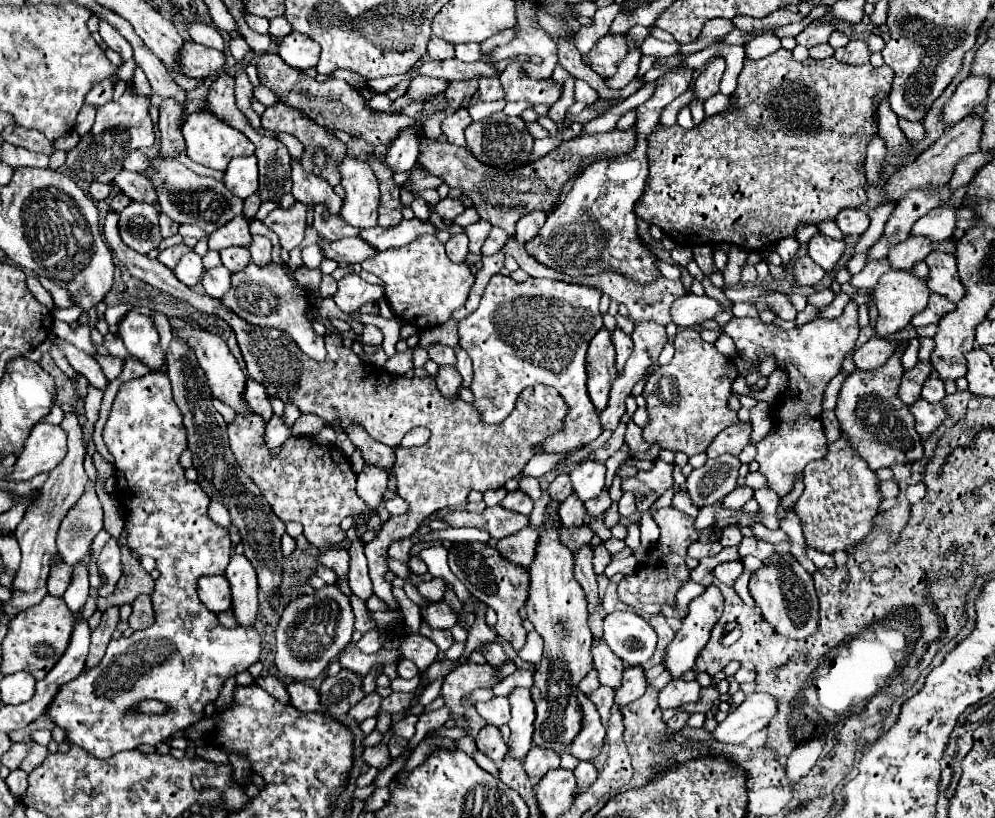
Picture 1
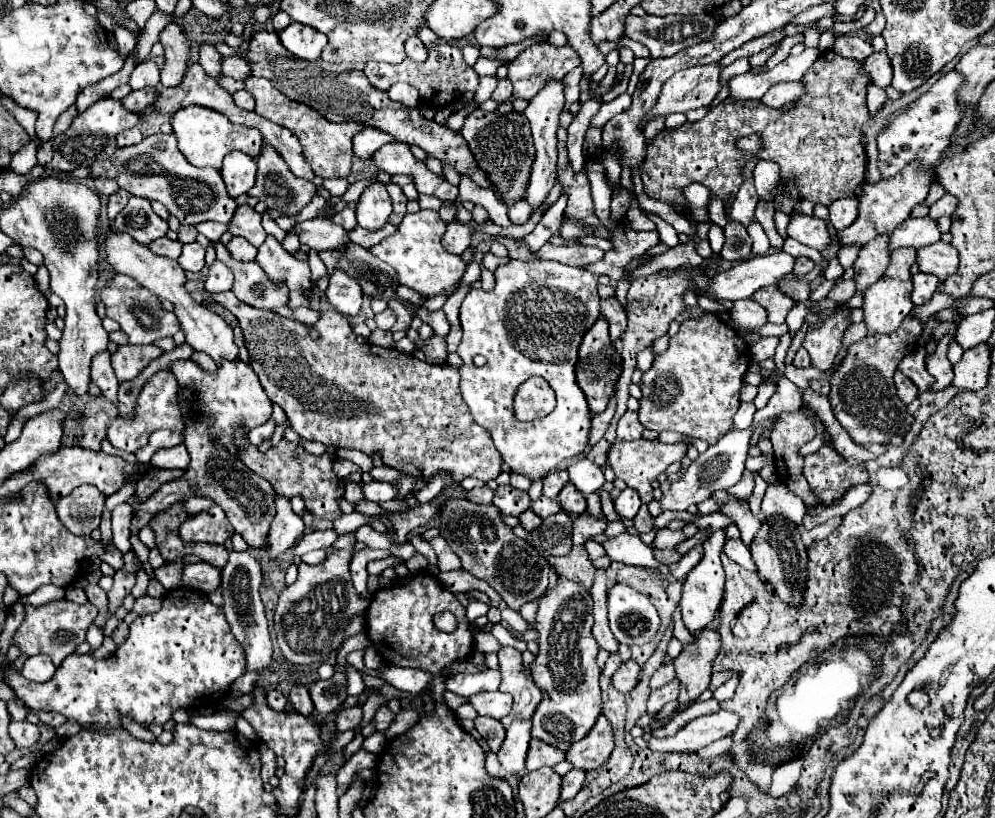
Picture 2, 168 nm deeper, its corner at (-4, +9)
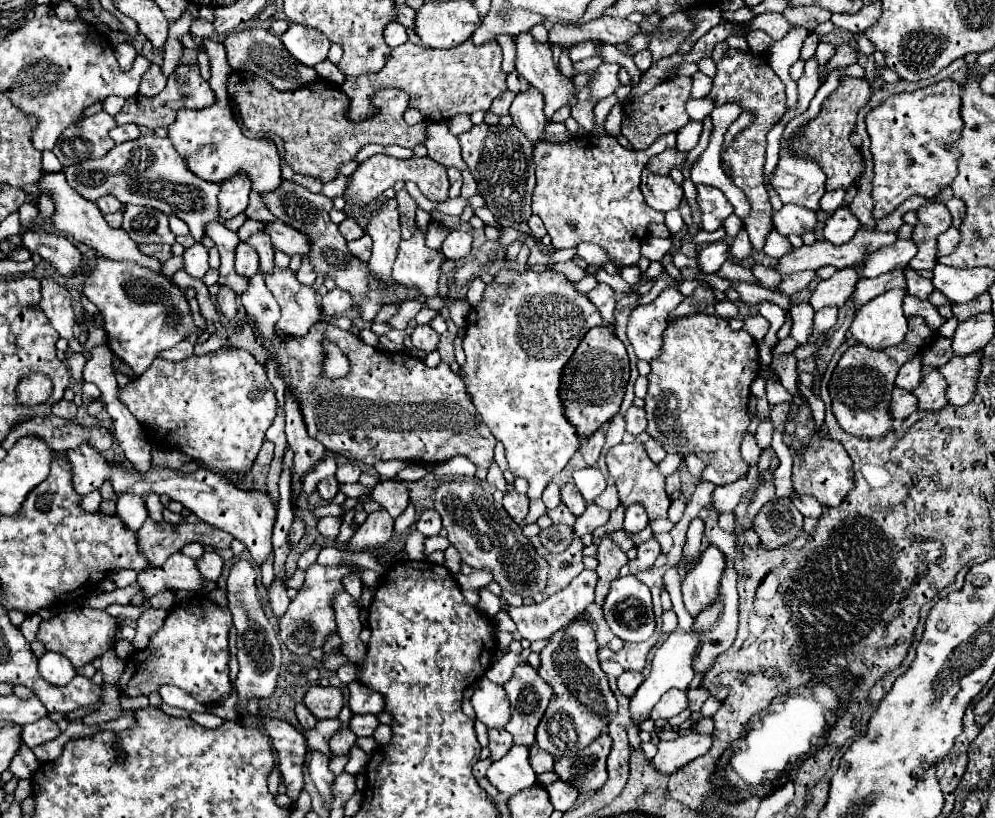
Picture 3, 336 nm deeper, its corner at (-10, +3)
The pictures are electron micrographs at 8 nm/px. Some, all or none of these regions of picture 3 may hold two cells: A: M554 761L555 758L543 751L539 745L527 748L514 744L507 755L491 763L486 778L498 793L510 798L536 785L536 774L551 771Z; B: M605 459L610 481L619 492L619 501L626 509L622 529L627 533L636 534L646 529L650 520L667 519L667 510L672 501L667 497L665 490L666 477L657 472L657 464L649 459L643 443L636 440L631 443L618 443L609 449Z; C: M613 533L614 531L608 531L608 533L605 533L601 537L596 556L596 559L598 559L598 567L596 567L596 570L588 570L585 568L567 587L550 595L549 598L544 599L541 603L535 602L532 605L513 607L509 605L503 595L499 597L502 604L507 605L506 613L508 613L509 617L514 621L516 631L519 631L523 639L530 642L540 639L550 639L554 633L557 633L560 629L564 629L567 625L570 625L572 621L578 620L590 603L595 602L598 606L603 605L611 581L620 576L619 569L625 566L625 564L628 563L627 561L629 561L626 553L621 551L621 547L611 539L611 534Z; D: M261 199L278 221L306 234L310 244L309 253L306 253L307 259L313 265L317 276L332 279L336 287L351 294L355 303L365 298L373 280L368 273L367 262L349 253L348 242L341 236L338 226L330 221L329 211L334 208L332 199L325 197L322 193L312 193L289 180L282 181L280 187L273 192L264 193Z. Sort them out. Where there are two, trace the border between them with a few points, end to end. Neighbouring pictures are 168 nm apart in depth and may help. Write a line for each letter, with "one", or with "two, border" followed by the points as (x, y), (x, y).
A: two, border (529, 748), (528, 763), (536, 773)
B: two, border (626, 510), (632, 504), (639, 504), (644, 509), (649, 520)
C: two, border (596, 570), (595, 586), (595, 601)
D: one

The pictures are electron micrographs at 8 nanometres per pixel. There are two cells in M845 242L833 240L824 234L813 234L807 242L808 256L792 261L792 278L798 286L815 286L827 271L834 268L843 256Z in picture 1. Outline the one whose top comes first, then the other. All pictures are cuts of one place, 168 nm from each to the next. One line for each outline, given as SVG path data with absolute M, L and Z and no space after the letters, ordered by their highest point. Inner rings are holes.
M813 234L807 242L807 254L823 270L830 271L834 268L843 256L845 242L833 240L824 234Z
M809 255L793 260L792 264L792 278L800 287L815 286L826 275L826 271L815 264Z

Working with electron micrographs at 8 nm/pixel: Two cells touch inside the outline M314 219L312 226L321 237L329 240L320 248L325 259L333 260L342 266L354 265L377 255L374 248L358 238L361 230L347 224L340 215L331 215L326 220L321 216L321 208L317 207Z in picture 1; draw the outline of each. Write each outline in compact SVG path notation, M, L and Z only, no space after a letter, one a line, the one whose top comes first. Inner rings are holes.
M315 208L315 220L313 225L321 237L329 241L339 240L340 238L358 237L361 233L359 228L347 224L340 215L330 216L324 219L321 216L321 208Z
M358 237L340 238L329 241L321 246L325 259L333 260L338 265L348 265L363 262L377 255L377 251Z

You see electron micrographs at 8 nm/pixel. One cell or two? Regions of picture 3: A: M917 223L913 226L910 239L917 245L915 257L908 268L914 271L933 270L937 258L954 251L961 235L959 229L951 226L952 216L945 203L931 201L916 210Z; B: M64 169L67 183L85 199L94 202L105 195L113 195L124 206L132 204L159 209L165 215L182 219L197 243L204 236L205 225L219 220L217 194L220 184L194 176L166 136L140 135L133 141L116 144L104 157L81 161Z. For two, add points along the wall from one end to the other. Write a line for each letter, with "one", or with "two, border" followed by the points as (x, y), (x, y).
A: two, border (951, 226), (936, 238), (935, 254), (937, 257)
B: one

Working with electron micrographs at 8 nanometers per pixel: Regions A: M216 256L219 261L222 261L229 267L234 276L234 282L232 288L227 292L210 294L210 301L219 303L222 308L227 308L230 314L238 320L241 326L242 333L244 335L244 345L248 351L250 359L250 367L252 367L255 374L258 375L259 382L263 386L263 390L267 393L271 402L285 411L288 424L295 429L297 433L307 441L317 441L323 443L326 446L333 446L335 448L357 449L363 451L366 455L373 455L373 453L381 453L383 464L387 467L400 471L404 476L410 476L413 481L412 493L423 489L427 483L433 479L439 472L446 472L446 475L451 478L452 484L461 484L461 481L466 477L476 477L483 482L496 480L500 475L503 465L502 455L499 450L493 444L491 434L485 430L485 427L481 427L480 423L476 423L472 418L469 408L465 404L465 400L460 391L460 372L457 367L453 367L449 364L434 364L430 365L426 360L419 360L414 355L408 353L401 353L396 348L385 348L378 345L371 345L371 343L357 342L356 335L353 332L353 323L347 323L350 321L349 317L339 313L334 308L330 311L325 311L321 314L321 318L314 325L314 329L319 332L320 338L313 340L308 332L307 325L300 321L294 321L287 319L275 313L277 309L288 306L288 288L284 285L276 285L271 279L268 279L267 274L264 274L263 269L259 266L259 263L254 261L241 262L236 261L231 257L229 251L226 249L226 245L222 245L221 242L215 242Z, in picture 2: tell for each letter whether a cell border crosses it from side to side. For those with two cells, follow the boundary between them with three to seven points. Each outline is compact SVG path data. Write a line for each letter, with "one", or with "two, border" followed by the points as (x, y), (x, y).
A: two, border (229, 290), (246, 304), (274, 311)

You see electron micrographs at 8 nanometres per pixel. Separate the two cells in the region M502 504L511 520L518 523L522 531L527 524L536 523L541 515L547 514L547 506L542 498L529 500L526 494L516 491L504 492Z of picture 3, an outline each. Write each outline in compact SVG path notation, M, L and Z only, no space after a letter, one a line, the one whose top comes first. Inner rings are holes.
M516 491L504 492L502 504L505 511L511 517L511 520L518 524L525 519L527 512L529 512L530 503L527 495L516 493Z
M542 498L531 499L529 503L529 512L527 512L527 516L518 524L522 531L527 524L536 523L541 515L547 514L547 506L543 503Z

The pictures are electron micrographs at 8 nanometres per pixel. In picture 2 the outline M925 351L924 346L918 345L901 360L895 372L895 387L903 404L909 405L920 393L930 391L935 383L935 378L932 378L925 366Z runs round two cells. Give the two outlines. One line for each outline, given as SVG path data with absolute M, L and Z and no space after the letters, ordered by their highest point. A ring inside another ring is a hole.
M918 345L912 353L901 360L898 366L898 370L902 371L912 383L915 383L920 393L930 391L932 384L935 383L935 378L932 378L925 366L925 351L924 346Z
M896 370L894 376L895 387L897 395L903 401L903 404L909 405L916 397L920 396L919 389L909 380L904 373L900 370Z

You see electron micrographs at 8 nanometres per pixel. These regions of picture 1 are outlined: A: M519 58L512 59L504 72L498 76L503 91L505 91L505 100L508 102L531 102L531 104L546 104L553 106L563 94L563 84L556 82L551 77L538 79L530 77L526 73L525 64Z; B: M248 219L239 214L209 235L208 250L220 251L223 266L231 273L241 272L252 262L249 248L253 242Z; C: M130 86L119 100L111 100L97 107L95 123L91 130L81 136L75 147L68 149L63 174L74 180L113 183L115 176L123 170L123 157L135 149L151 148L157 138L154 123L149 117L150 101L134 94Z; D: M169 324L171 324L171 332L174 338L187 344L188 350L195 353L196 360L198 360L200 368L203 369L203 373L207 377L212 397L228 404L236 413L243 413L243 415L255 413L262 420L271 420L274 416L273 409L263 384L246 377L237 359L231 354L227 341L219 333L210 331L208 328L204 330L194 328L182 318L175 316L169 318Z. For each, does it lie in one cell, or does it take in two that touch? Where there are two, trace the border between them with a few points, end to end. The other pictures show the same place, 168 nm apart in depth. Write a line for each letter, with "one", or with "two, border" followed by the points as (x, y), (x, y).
A: one
B: two, border (248, 249), (241, 246), (229, 246), (220, 251)
C: one
D: two, border (248, 378), (243, 384), (241, 397), (243, 403), (252, 412)

